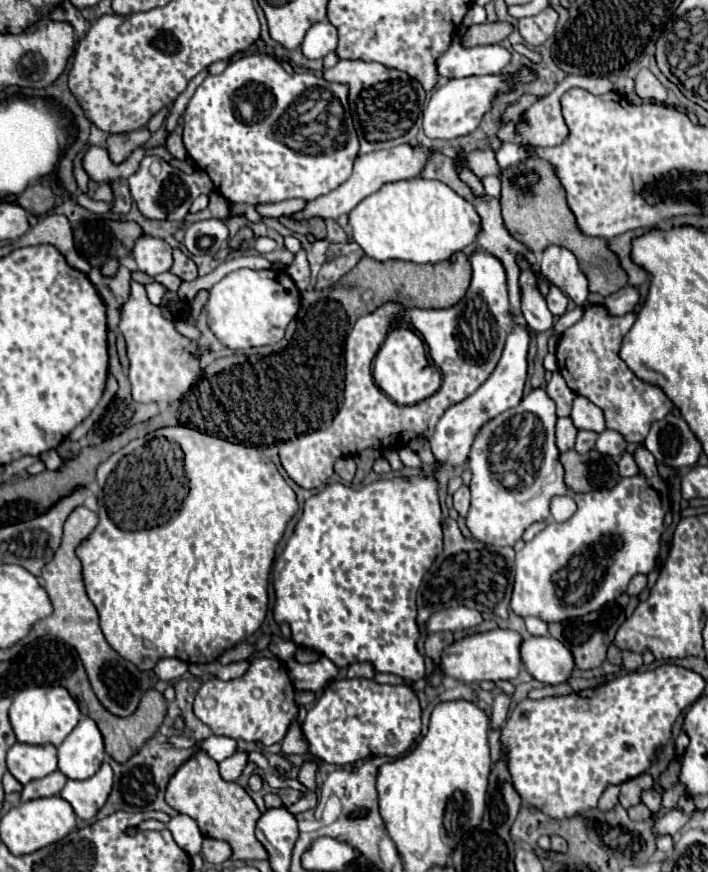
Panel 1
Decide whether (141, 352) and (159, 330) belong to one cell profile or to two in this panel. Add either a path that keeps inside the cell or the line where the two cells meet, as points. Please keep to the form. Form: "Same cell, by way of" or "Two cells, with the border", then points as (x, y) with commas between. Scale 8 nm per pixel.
Same cell, by way of (157, 347)

